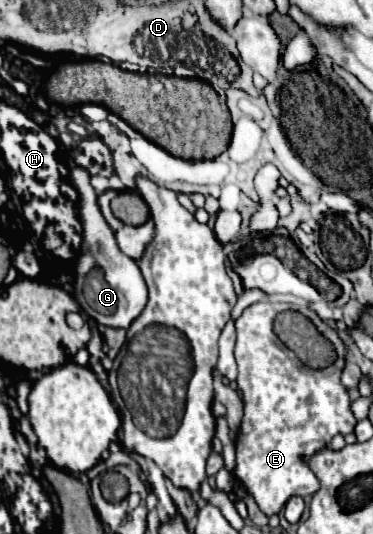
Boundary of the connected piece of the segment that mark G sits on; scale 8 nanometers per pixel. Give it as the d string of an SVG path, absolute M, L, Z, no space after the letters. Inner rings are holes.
M70 164L70 180L80 196L78 212L80 212L80 220L82 220L82 252L76 260L78 286L84 280L84 276L88 274L86 282L84 282L84 290L82 290L82 296L84 296L82 310L90 318L98 320L104 326L128 328L132 324L132 320L138 318L142 308L146 306L146 300L148 300L146 282L142 278L138 264L120 252L114 232L106 224L102 210L98 208L98 194L94 192L94 188L90 184L90 172L78 164Z

